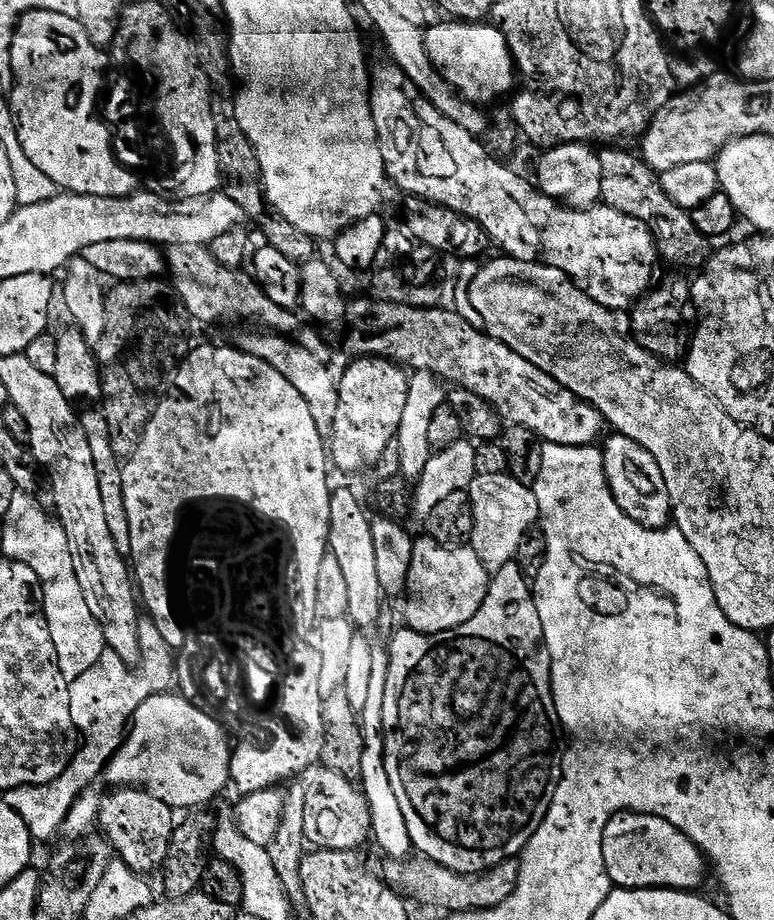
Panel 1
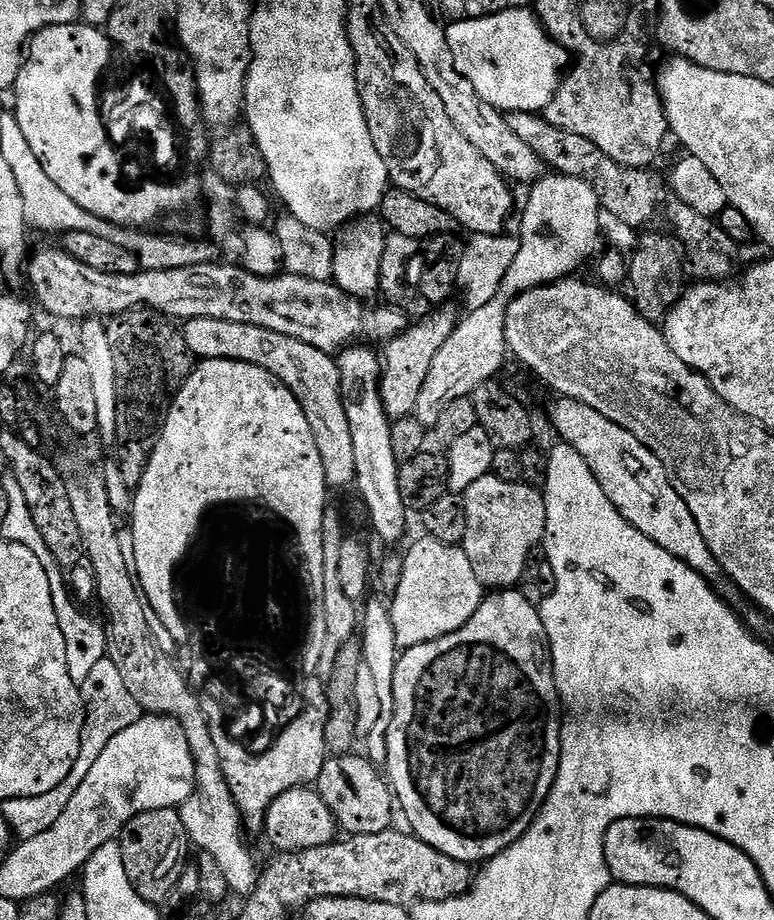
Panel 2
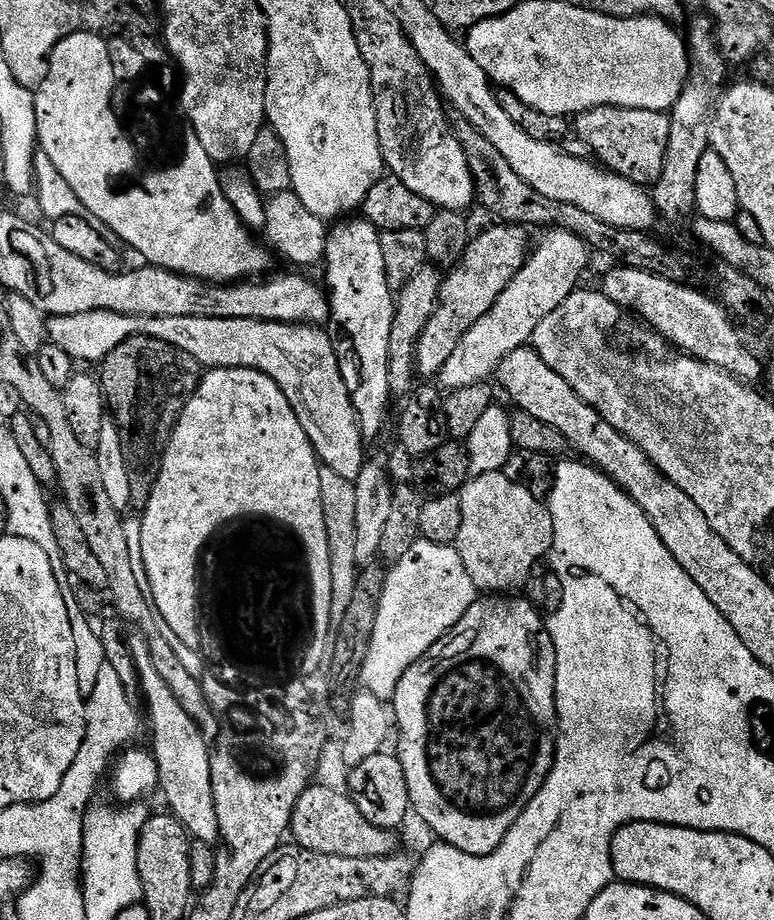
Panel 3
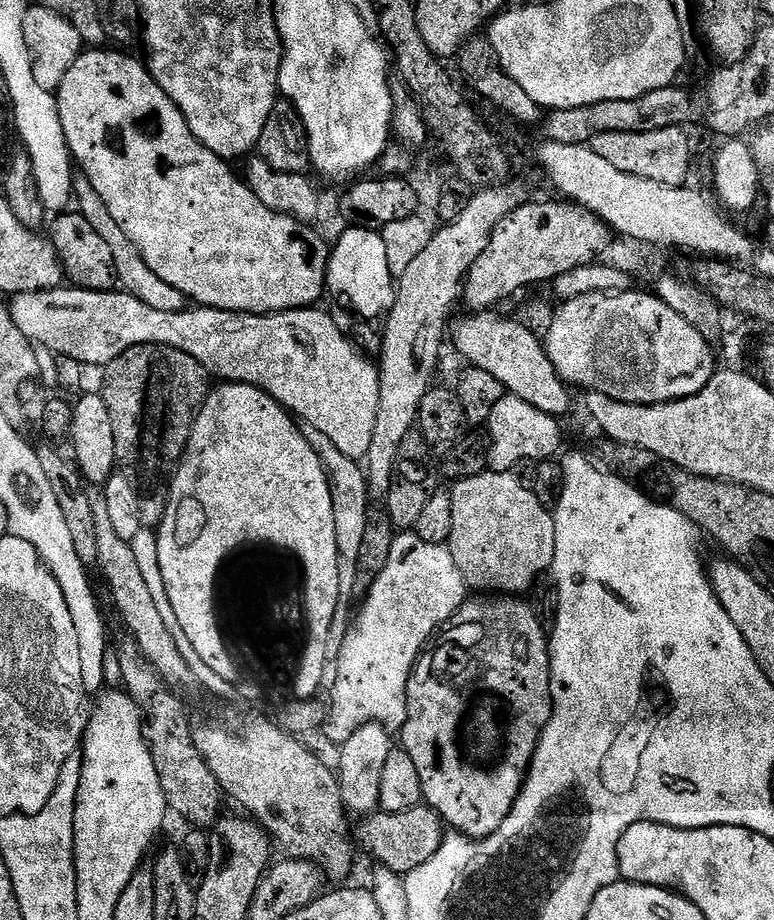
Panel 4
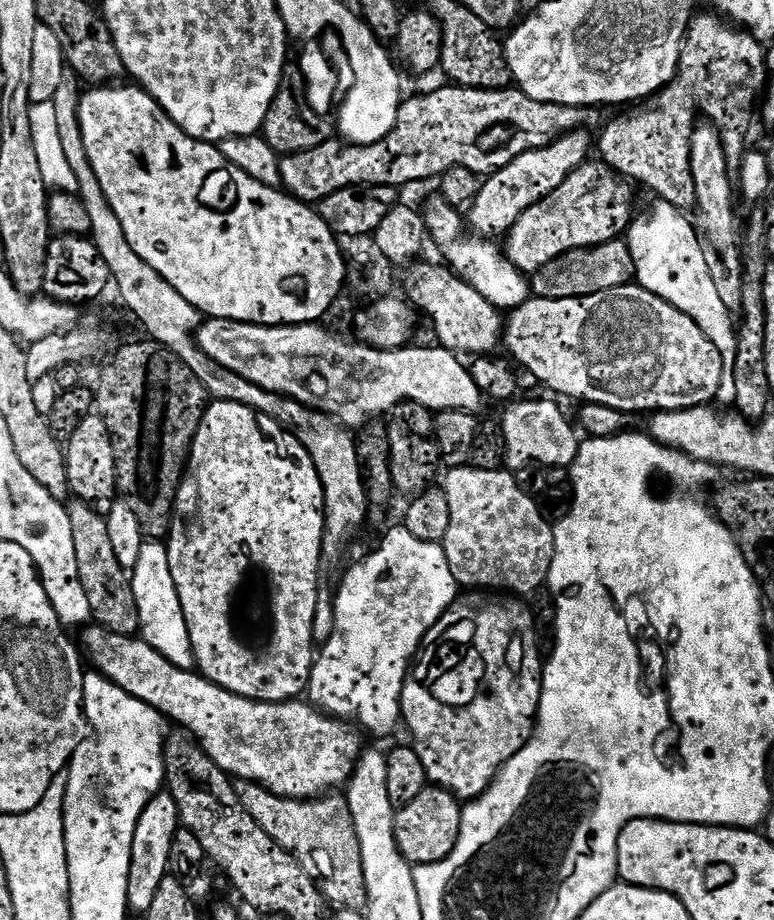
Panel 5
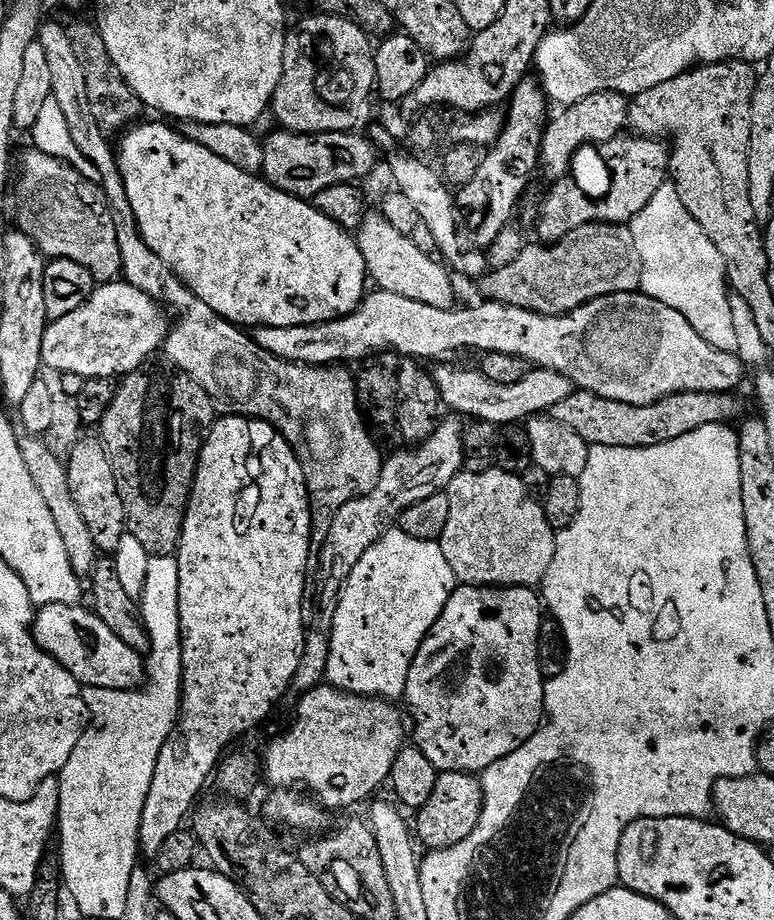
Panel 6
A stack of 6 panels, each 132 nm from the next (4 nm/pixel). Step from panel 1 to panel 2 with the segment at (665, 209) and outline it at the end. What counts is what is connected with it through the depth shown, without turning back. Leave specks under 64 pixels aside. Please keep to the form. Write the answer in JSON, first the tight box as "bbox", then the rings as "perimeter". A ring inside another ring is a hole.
{"bbox":[506,112,742,282],"perimeter":[[[510,112],[507,113],[506,116],[508,125],[510,126],[510,130],[514,130],[514,134],[518,139],[522,142],[526,142],[526,146],[530,146],[530,150],[534,150],[538,155],[540,156],[541,161],[545,165],[552,164],[551,171],[553,173],[562,175],[562,176],[573,176],[574,178],[578,178],[579,180],[584,180],[589,184],[593,190],[596,191],[598,194],[598,198],[600,199],[600,206],[601,209],[605,213],[608,212],[610,215],[613,216],[616,220],[621,220],[621,222],[630,227],[630,228],[640,228],[643,229],[645,226],[643,224],[648,224],[651,222],[652,219],[655,218],[656,215],[660,212],[660,204],[664,204],[668,200],[669,196],[669,204],[668,209],[665,210],[664,216],[666,219],[668,219],[669,224],[674,228],[673,233],[677,239],[677,243],[681,245],[681,251],[684,253],[684,261],[685,261],[685,275],[689,279],[693,279],[693,281],[696,282],[722,282],[725,281],[727,278],[735,277],[739,273],[739,266],[740,266],[740,252],[742,252],[741,245],[739,245],[736,241],[732,240],[730,236],[728,236],[727,232],[724,232],[723,228],[720,226],[720,223],[717,219],[714,219],[713,217],[707,216],[706,214],[698,214],[698,210],[690,210],[690,206],[686,206],[682,203],[682,201],[672,198],[670,199],[670,188],[669,185],[666,183],[665,177],[664,180],[662,177],[659,176],[658,173],[656,173],[656,170],[649,171],[647,168],[627,168],[626,166],[622,166],[618,162],[614,162],[614,158],[610,158],[606,154],[602,154],[602,150],[598,150],[598,146],[594,146],[594,142],[590,142],[590,138],[581,138],[579,134],[570,134],[570,130],[558,130],[558,126],[550,126],[550,122],[548,120],[545,120],[543,115],[534,113],[534,112]]]}

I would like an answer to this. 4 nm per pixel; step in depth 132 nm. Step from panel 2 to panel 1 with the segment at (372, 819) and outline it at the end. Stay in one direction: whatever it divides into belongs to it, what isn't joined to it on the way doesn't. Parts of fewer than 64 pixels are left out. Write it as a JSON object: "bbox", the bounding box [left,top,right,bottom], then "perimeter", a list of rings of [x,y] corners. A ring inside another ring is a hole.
{"bbox":[305,766,372,852],"perimeter":[[[320,766],[315,769],[312,792],[305,795],[306,838],[313,849],[329,848],[335,852],[351,852],[363,849],[372,834],[370,806],[363,791],[349,777]]]}

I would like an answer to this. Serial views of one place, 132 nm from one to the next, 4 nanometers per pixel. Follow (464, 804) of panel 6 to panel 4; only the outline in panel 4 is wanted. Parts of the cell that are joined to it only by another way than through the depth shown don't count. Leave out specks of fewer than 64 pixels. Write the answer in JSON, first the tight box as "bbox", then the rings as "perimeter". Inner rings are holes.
{"bbox":[360,806,446,874],"perimeter":[[[421,806],[402,810],[401,812],[385,812],[377,810],[360,822],[360,840],[364,848],[377,861],[377,865],[389,868],[397,874],[406,874],[410,870],[418,870],[422,862],[430,862],[444,841],[446,825],[434,809]]]}

